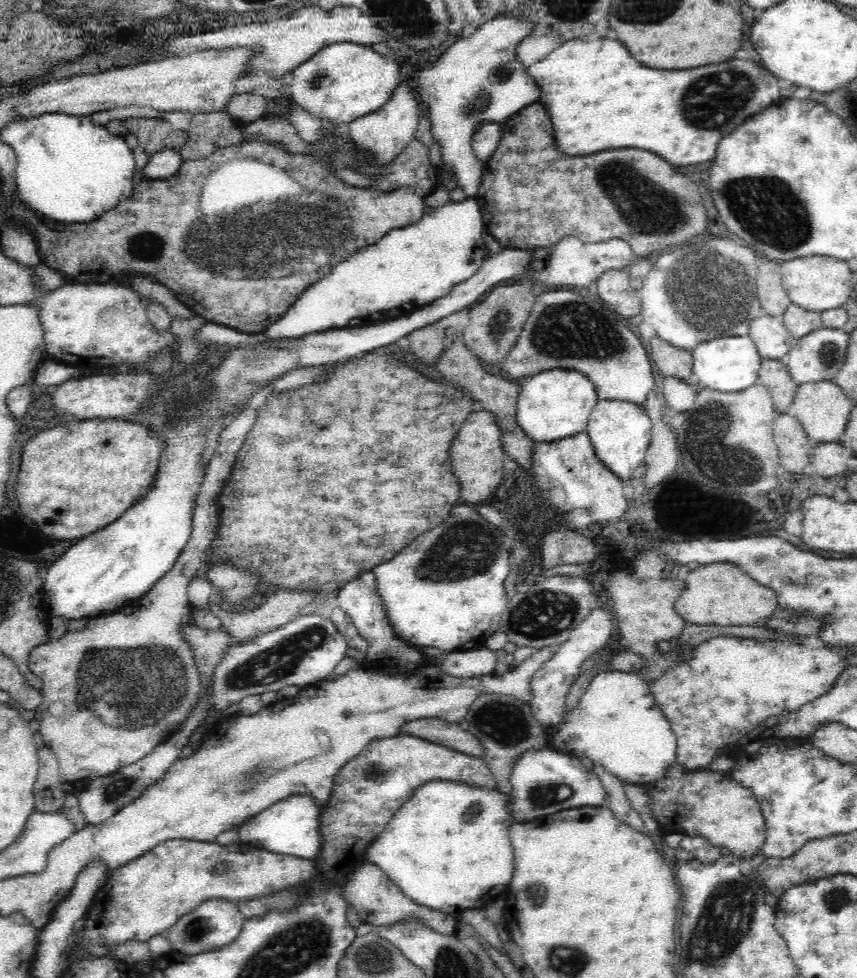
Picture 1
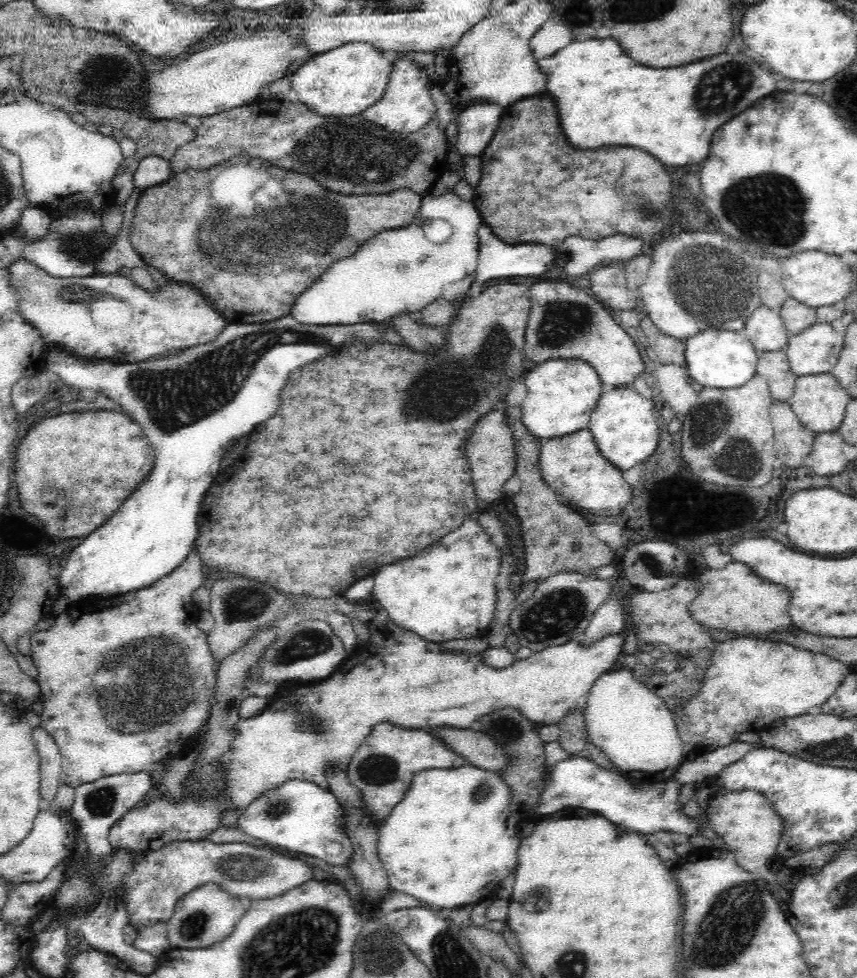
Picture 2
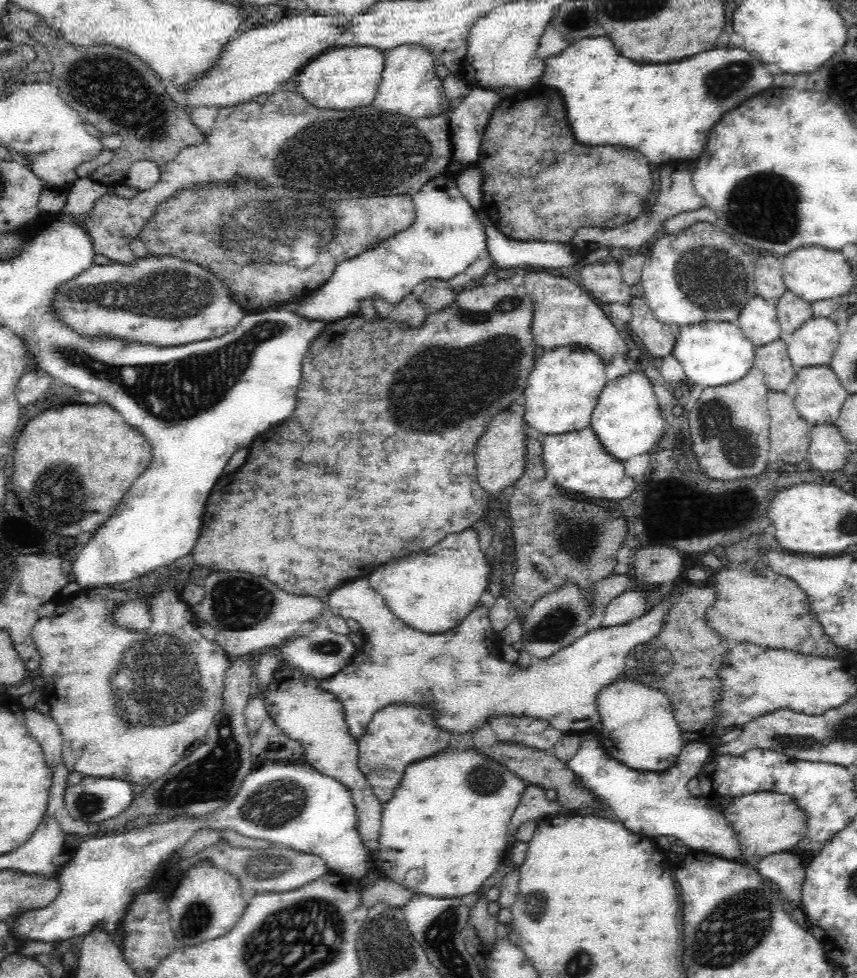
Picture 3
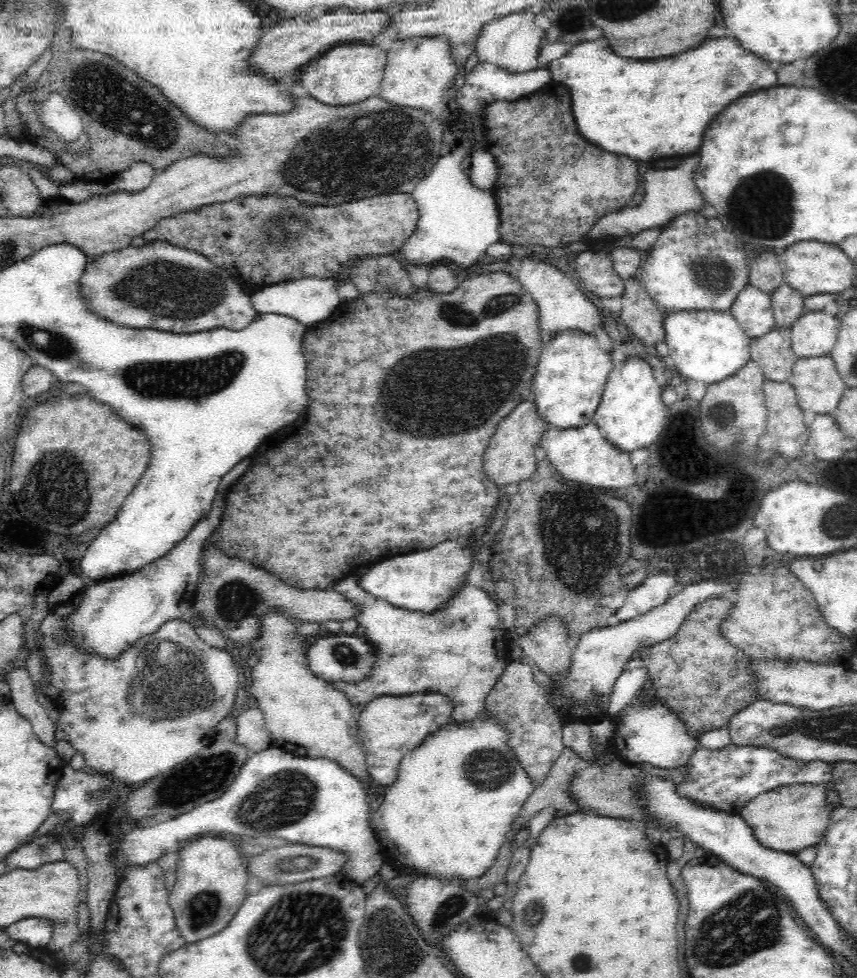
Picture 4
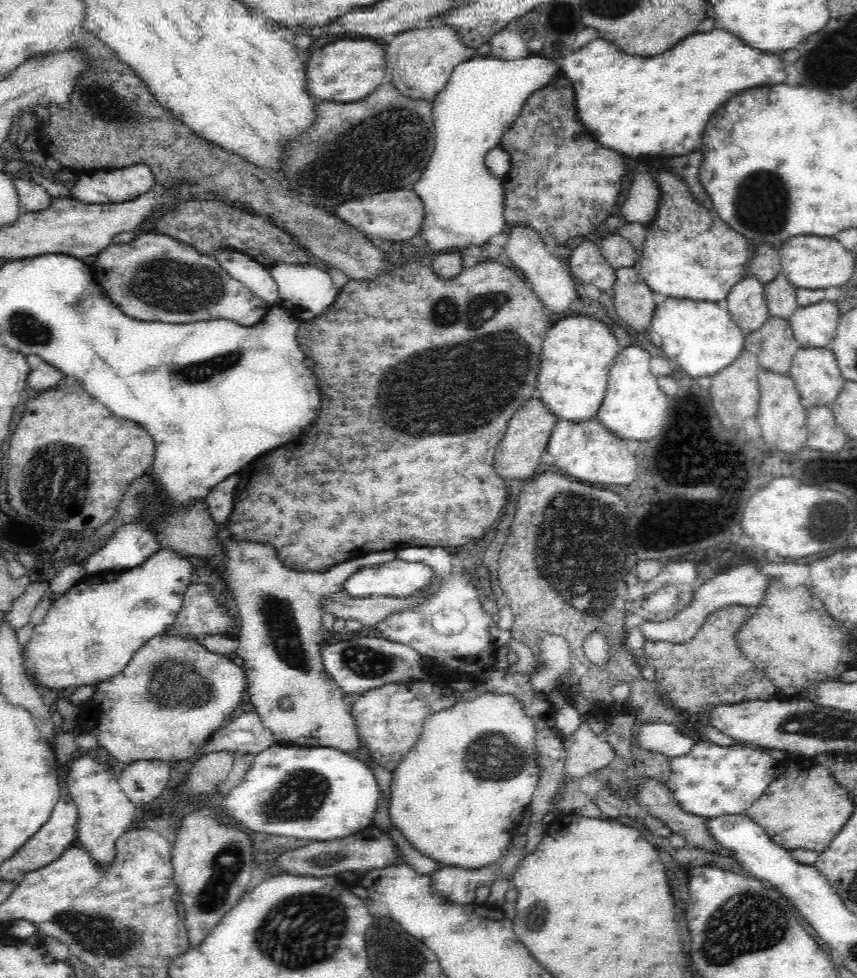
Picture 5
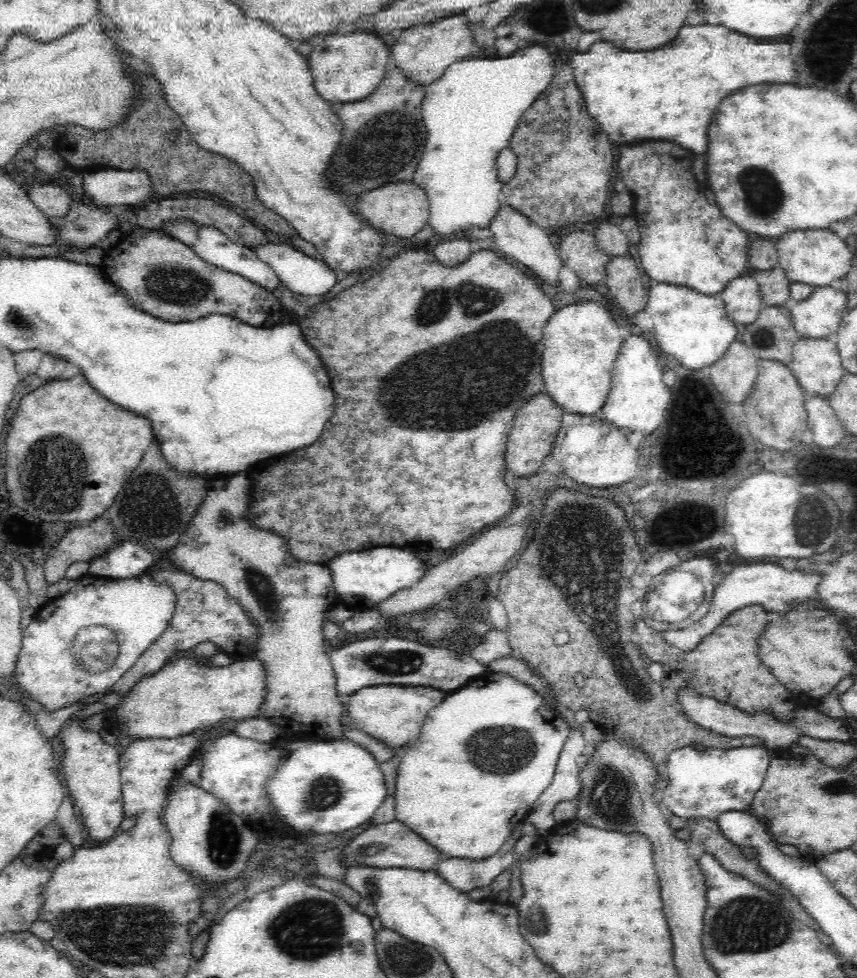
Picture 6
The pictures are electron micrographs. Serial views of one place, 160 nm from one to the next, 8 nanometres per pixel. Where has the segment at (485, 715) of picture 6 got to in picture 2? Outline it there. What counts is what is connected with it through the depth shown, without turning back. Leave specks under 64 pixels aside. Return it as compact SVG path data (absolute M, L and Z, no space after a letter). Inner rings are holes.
M468 762L454 769L430 768L428 770L420 770L412 778L410 788L404 798L392 808L388 818L380 824L377 853L379 860L382 861L382 865L386 869L389 886L394 890L409 894L423 903L446 908L447 910L453 910L466 904L476 905L491 895L496 896L499 884L508 876L511 870L517 867L518 845L521 842L518 829L519 821L513 819L513 814L509 807L510 803L511 794L508 785L498 772L478 769Z

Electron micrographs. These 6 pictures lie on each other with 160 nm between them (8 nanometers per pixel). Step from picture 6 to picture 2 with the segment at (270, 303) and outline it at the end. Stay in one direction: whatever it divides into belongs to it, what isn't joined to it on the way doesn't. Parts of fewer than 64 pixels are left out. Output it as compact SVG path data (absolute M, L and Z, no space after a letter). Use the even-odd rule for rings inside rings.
M20 259L11 264L9 268L10 281L17 292L17 305L19 306L20 313L25 317L26 321L32 323L34 327L38 329L43 341L46 345L57 345L67 352L74 352L75 354L83 354L83 356L89 358L102 358L113 360L114 362L140 362L147 360L148 358L162 356L162 352L168 352L168 350L180 350L180 348L188 348L188 346L196 346L200 344L206 344L206 342L212 342L222 334L225 326L229 323L227 320L209 304L209 299L205 298L205 294L201 294L201 290L189 282L178 282L173 278L166 277L163 285L157 284L154 290L144 290L140 288L130 277L120 275L116 272L101 272L97 270L94 274L88 276L68 277L68 278L56 278L46 273L46 271L40 269L40 267L34 266L34 263L26 261L26 259ZM102 296L102 298L100 298ZM92 304L98 304L98 310L92 310Z

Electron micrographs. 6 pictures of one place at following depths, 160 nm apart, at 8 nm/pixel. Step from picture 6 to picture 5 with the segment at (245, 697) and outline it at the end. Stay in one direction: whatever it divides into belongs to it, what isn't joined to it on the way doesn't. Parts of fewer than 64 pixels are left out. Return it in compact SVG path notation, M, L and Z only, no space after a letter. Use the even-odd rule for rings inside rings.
M158 635L151 638L141 650L134 654L130 664L127 664L122 671L117 675L110 677L107 681L98 682L96 686L96 694L87 700L80 707L80 727L82 731L92 732L98 738L98 744L118 762L130 764L134 760L157 760L162 761L178 761L190 758L198 748L204 746L208 737L212 736L216 730L222 728L228 720L228 717L242 702L244 692L247 690L247 676L243 667L234 664L227 658L222 658L218 654L208 651L204 645L198 644L198 638L184 638L184 637L168 637L168 635Z

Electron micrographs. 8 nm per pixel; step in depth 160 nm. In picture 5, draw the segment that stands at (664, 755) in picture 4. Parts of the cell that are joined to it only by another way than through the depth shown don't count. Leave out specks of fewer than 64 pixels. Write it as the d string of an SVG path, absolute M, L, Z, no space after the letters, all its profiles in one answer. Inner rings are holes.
M655 722L647 723L640 728L637 742L642 750L676 758L682 754L688 754L696 741L688 735L681 734L670 723Z

